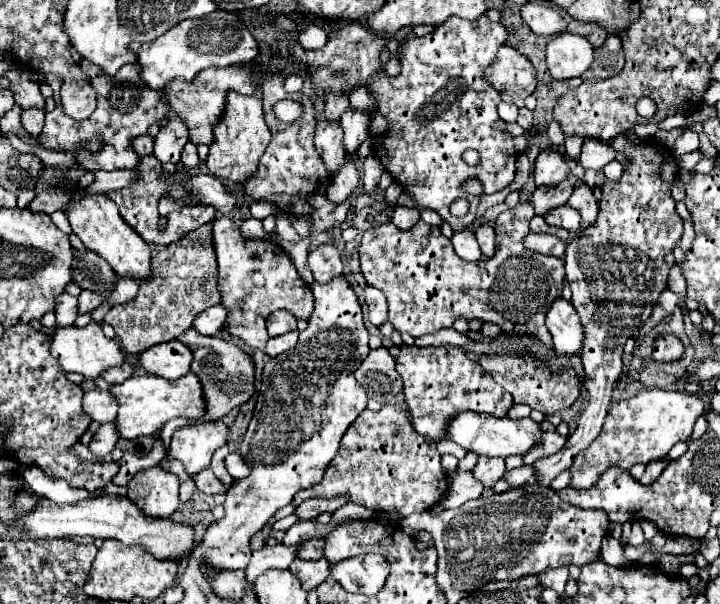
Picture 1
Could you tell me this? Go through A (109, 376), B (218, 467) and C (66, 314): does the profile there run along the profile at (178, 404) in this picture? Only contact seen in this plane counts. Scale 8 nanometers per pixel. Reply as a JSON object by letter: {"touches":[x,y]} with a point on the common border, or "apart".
{"A":{"touches":[124,380]},"B":"apart","C":"apart"}

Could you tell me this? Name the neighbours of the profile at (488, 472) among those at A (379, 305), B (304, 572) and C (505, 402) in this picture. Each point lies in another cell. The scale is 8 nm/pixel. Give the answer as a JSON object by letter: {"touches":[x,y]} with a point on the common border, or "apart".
{"A":"apart","B":"apart","C":"apart"}

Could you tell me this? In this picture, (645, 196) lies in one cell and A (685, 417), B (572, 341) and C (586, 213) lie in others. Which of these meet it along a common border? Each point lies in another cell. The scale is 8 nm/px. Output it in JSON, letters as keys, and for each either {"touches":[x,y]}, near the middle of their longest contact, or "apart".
{"A":{"touches":[591,441]},"B":{"touches":[580,325]},"C":{"touches":[596,217]}}

